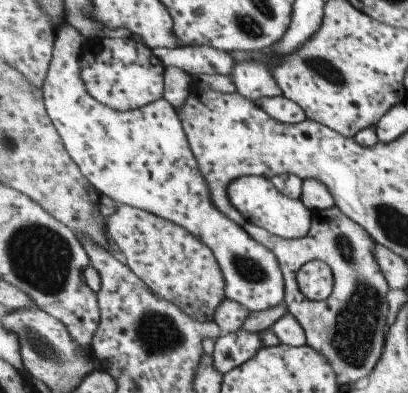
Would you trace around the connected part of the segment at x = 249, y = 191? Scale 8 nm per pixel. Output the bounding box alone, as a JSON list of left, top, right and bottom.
[229,176,313,239]

